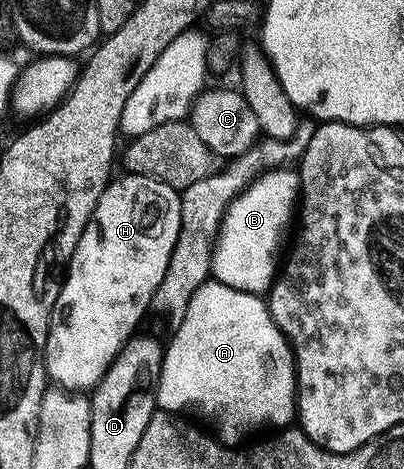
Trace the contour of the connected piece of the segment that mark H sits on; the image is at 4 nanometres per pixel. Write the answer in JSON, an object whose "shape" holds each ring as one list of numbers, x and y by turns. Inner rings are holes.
{"shape":[[135,174,122,176,119,182,118,179,111,181,110,186,104,192,104,196,100,196,100,204,96,208,84,236,80,236,80,244,76,248,70,269,66,271,66,280,62,284,60,300,50,317,50,335,46,349,46,373,52,376,53,381,54,378,58,381,55,383,61,389,69,392,93,392,97,390,98,385,104,380,104,376,112,368,114,361,120,356,122,349,130,343,131,338,139,333,138,325,145,320,146,313,148,315,151,313,156,292,160,288,160,284,164,284,164,276,168,276,168,266,172,264,172,254,176,252,176,244,180,240,181,232,182,195,179,191,173,190,171,186,163,182]]}

